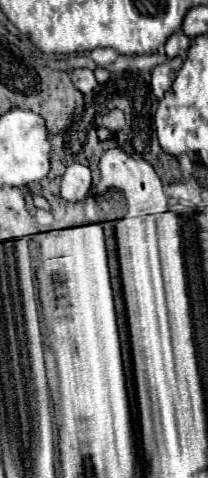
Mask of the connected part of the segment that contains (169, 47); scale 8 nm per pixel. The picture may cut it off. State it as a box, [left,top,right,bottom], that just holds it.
[166,31,190,59]

